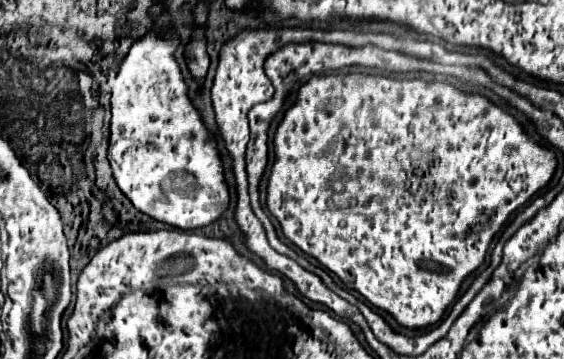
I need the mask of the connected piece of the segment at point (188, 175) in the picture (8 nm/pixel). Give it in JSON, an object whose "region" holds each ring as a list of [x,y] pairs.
{"region":[[[148,32],[144,38],[136,40],[122,60],[118,76],[112,86],[112,120],[110,120],[110,168],[118,188],[132,202],[132,206],[164,224],[170,224],[180,230],[196,230],[212,224],[220,210],[228,206],[228,186],[222,174],[222,162],[218,156],[217,141],[206,132],[206,126],[192,106],[186,84],[182,80],[180,68],[174,60],[176,46],[180,44],[180,36],[176,32]]]}

